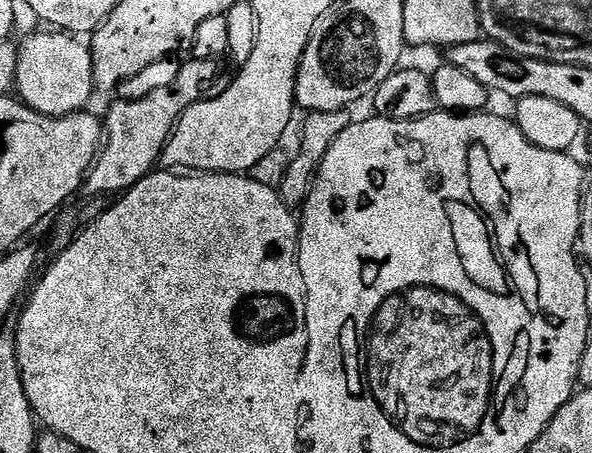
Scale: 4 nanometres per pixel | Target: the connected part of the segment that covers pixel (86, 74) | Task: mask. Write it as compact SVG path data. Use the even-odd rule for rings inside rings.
M35 32L27 35L19 45L18 70L15 89L19 99L29 108L44 116L68 116L83 111L92 94L96 92L93 82L93 58L91 49L67 33Z

